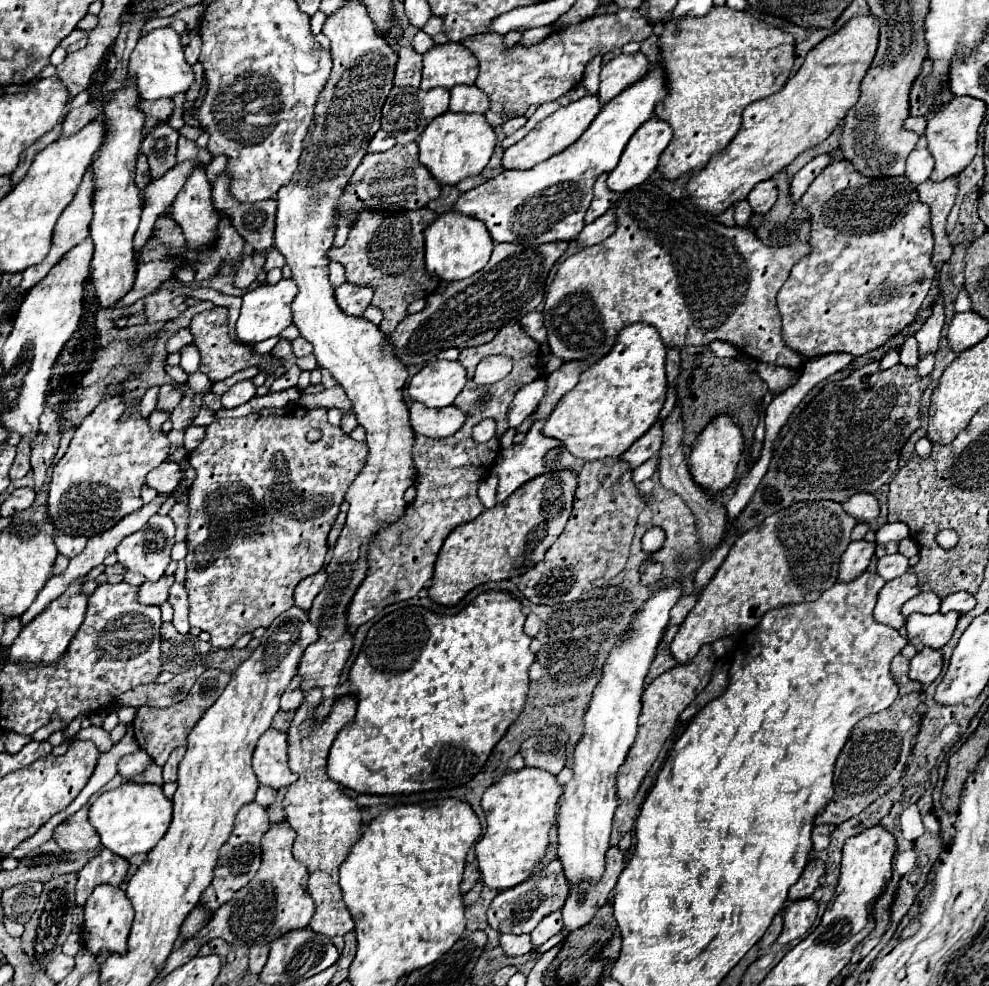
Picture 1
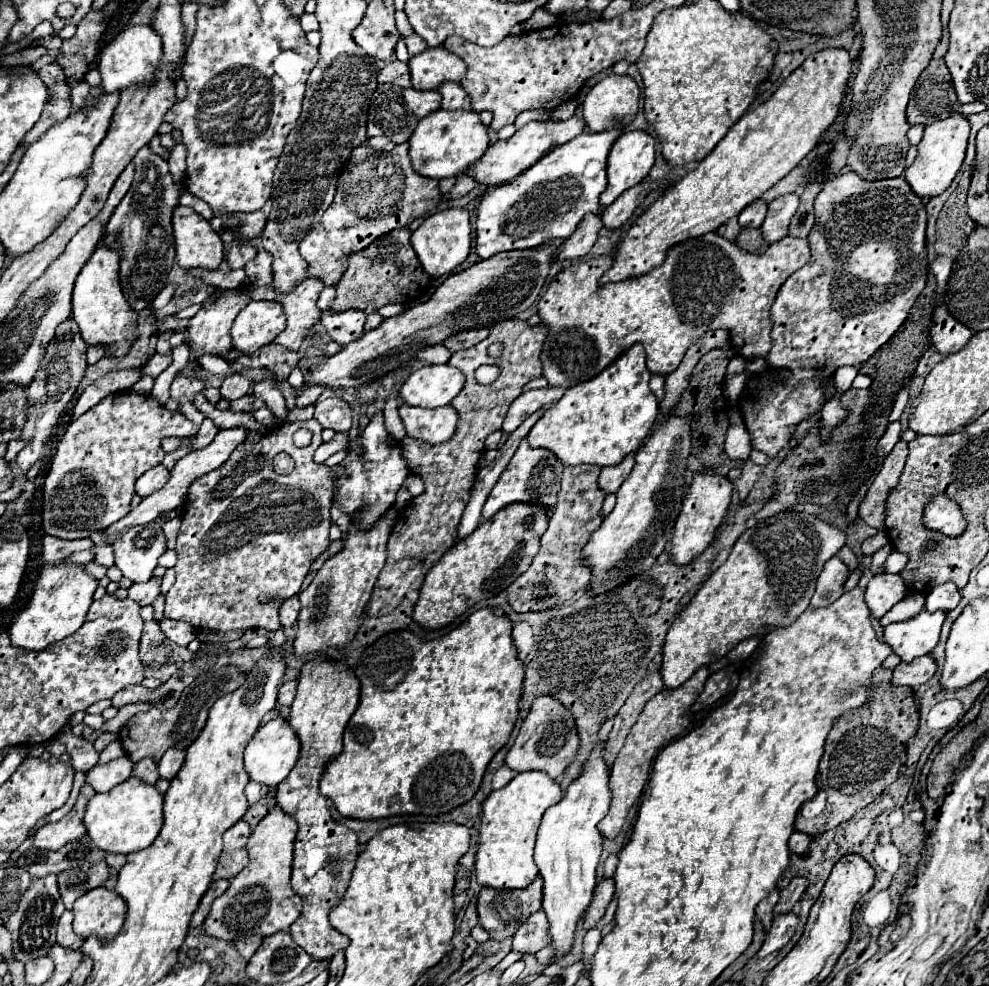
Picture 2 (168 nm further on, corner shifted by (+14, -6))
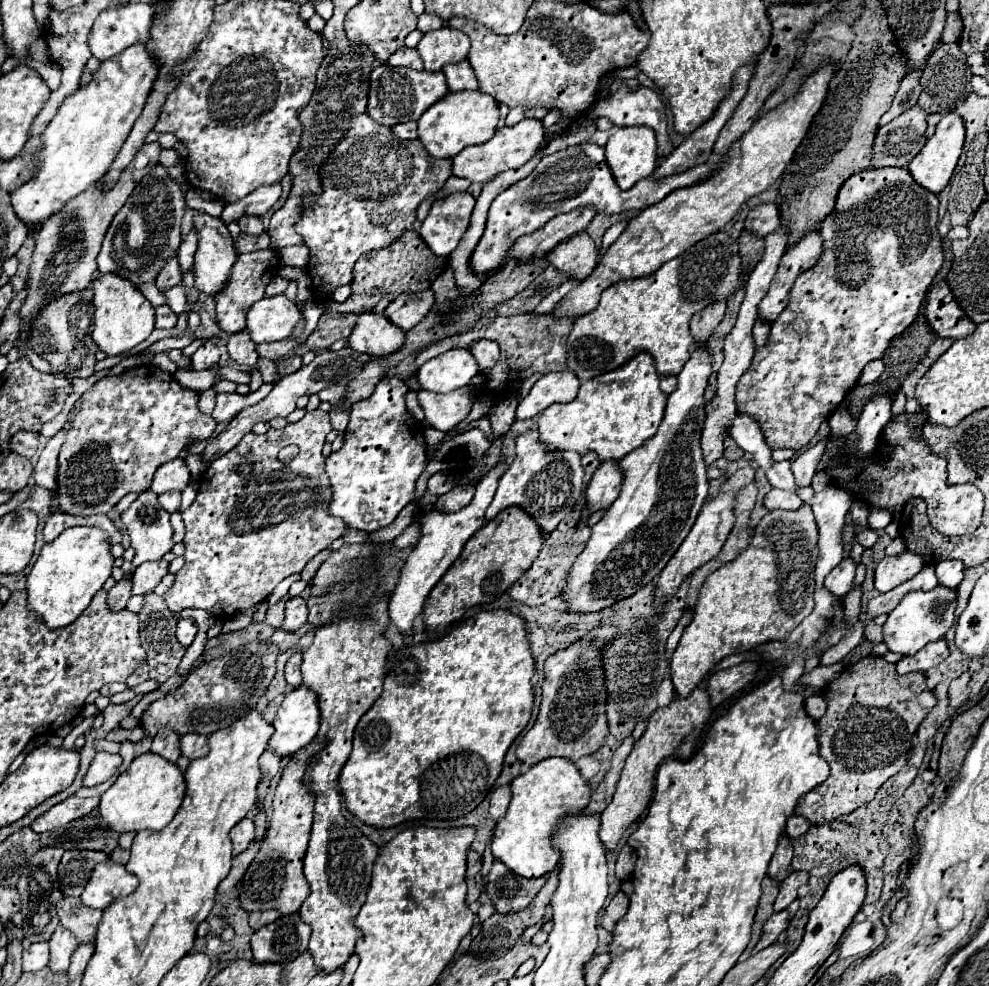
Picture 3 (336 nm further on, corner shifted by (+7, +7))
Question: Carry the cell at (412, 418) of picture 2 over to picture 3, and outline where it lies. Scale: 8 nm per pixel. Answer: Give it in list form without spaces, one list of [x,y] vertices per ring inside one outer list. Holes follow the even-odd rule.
[[[470,387],[456,389],[444,395],[432,393],[432,391],[418,393],[418,401],[426,413],[426,421],[440,431],[450,431],[460,421],[464,421],[472,409],[474,399],[476,399],[476,393]]]

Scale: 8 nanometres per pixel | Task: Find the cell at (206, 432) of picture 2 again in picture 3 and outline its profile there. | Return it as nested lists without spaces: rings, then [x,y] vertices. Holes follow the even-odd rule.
[[[262,385],[258,391],[248,393],[248,395],[238,395],[238,393],[218,393],[216,397],[216,409],[212,413],[212,417],[222,423],[232,419],[236,413],[240,413],[244,407],[248,405],[256,405],[258,401],[262,401],[268,393],[272,391],[272,385]]]

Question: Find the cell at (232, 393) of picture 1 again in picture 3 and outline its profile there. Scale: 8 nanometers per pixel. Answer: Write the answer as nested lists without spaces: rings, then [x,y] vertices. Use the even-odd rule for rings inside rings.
[[[242,329],[240,333],[230,335],[226,347],[228,347],[228,353],[230,353],[232,361],[242,363],[242,365],[256,365],[256,361],[258,361],[256,343],[248,337],[246,329]]]

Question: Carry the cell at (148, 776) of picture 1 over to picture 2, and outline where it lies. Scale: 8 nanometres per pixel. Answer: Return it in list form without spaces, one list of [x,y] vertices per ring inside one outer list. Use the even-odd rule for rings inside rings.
[[[143,758],[141,762],[137,762],[133,766],[133,776],[141,778],[147,784],[155,784],[159,780],[159,772],[157,772],[157,764],[151,758]]]

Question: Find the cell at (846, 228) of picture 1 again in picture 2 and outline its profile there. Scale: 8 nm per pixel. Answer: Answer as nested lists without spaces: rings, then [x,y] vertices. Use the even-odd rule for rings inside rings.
[[[847,170],[823,182],[823,190],[817,194],[813,208],[815,224],[807,236],[813,256],[783,282],[771,306],[773,346],[767,362],[773,370],[791,370],[791,376],[779,382],[751,378],[739,396],[745,426],[751,432],[751,444],[767,456],[775,456],[787,444],[795,430],[793,424],[799,424],[825,404],[823,386],[839,366],[865,362],[897,332],[927,280],[925,204],[903,178],[869,182]]]

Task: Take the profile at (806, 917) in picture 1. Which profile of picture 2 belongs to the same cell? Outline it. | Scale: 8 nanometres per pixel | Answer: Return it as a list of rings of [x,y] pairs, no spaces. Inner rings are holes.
[[[787,912],[787,914],[775,916],[773,918],[773,926],[771,926],[761,950],[757,952],[757,956],[765,958],[767,954],[771,954],[775,950],[781,950],[791,940],[791,936],[795,934],[797,924],[799,924],[799,916],[795,912]]]

